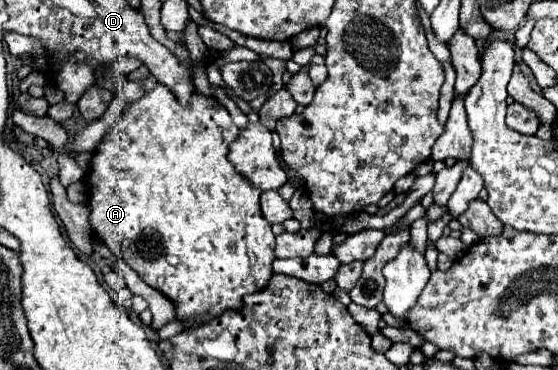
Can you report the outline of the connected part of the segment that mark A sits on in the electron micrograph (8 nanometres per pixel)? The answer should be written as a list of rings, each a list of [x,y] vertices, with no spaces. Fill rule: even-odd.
[[[156,83],[154,89],[146,91],[138,101],[130,103],[126,107],[126,111],[120,115],[120,119],[106,131],[104,139],[98,143],[98,147],[90,159],[88,173],[84,175],[86,197],[88,197],[86,203],[90,207],[90,219],[88,219],[90,233],[96,235],[116,257],[126,261],[126,265],[130,265],[142,277],[144,283],[148,283],[150,287],[154,287],[154,289],[162,291],[166,297],[170,297],[176,303],[178,319],[190,319],[190,317],[212,319],[228,309],[240,309],[244,305],[242,297],[248,293],[256,293],[258,289],[264,289],[266,281],[270,281],[270,277],[272,277],[272,261],[276,259],[274,257],[274,233],[270,229],[270,223],[260,213],[260,191],[254,189],[228,161],[228,145],[238,137],[238,133],[240,133],[240,129],[232,123],[230,113],[216,97],[202,95],[194,89],[188,103],[184,105],[176,99],[176,95],[172,93],[172,89],[168,89],[168,85]]]

